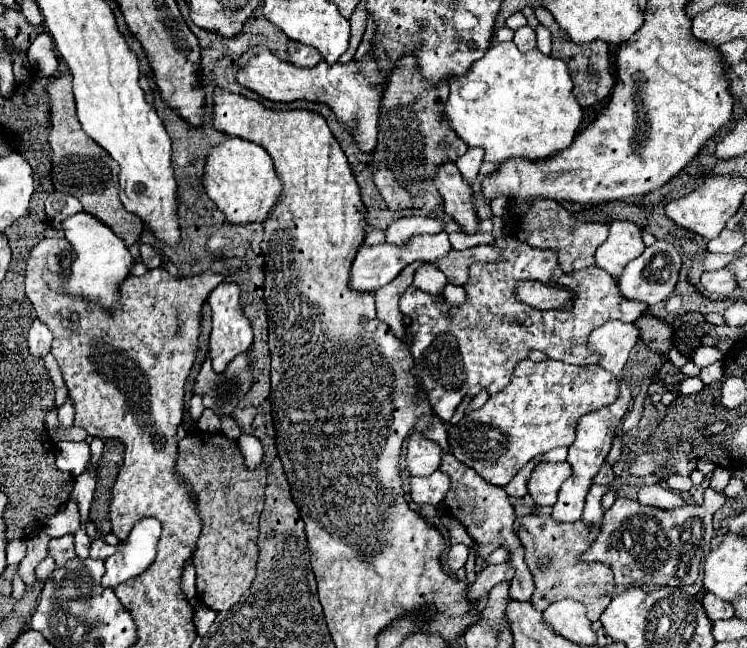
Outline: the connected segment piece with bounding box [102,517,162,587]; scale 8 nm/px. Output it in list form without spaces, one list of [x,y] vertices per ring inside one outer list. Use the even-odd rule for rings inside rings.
[[[144,517],[136,523],[126,541],[116,545],[116,553],[106,559],[102,583],[116,587],[132,577],[142,575],[156,559],[156,545],[162,533],[162,523],[154,517]]]

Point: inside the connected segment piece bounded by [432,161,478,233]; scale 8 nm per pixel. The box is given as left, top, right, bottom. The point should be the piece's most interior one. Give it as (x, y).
(457, 195)

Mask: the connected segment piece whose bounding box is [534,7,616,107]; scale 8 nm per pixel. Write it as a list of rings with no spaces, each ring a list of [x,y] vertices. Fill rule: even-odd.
[[[538,7],[534,13],[536,13],[540,25],[548,27],[550,33],[552,33],[552,45],[554,45],[554,47],[552,47],[552,53],[550,53],[550,55],[552,55],[554,59],[562,59],[562,61],[568,63],[568,69],[570,69],[570,75],[572,75],[572,81],[574,81],[574,95],[576,95],[578,103],[580,103],[582,107],[590,107],[590,105],[602,101],[602,99],[612,91],[614,81],[616,81],[616,79],[614,79],[614,73],[612,73],[610,57],[608,57],[608,45],[606,45],[604,41],[600,41],[600,39],[598,39],[598,41],[592,41],[592,43],[584,43],[584,45],[572,43],[572,41],[564,35],[564,31],[560,31],[558,23],[554,21],[554,17],[552,17],[546,9]]]

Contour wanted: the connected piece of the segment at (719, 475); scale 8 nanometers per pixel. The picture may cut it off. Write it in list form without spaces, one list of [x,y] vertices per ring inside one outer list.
[[[716,467],[716,471],[712,473],[712,481],[710,481],[710,487],[712,487],[714,491],[722,493],[722,491],[724,491],[724,487],[728,485],[728,481],[730,481],[730,471]]]

